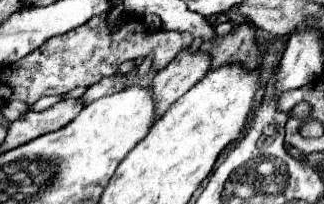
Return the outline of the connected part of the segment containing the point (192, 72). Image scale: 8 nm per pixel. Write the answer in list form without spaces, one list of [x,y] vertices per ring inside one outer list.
[[[181,49],[177,57],[157,73],[153,79],[153,93],[157,97],[157,117],[161,117],[181,95],[185,95],[211,69],[211,55],[207,51]]]

